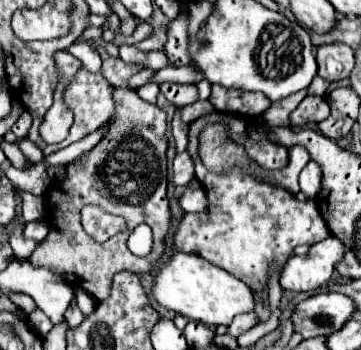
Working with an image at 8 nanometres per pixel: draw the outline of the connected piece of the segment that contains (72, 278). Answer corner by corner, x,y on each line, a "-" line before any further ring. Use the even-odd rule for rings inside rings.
114,89
114,115
108,119
106,125
102,125
102,141
88,153
80,155
74,163
66,165
66,175
58,183
50,187
50,233
48,237
38,243
34,255
30,255
30,261
34,265
44,265
54,273
60,273
66,281
74,283
76,287
84,287
90,295
94,295
98,301
108,297
108,289
112,283
112,277
118,271
138,271
138,273
148,273
152,265
160,259
164,251
164,237
168,233
168,223
170,223
170,209
168,209
168,199
166,199
166,113
158,109
158,105
146,103
138,97
136,91
130,89
-
84,203
98,203
102,209
108,213
120,215
126,219
126,229
114,237
110,237
104,243
96,243
92,237
86,235
86,231
80,225
80,209
-
138,223
150,225
154,233
154,245
152,251
146,257
136,257
128,251
126,239
132,233
132,229

